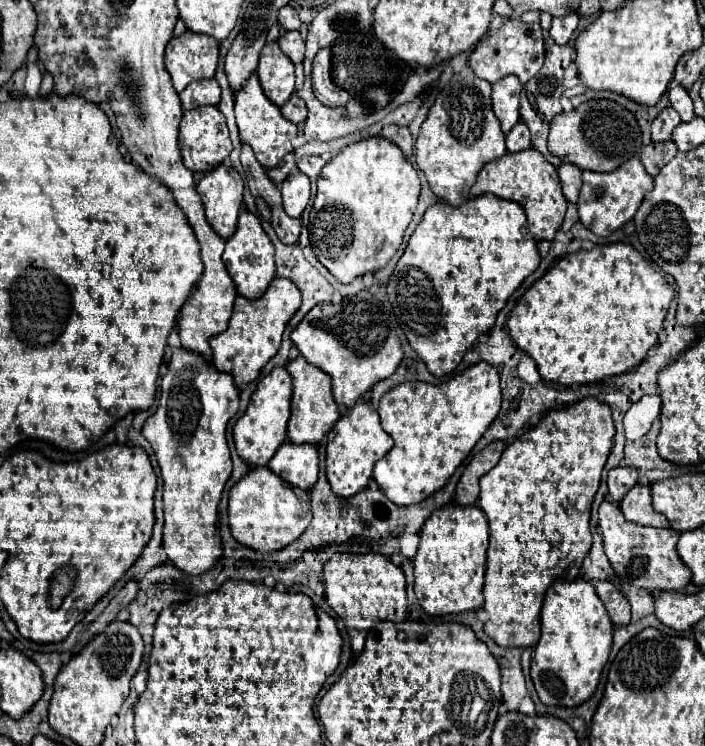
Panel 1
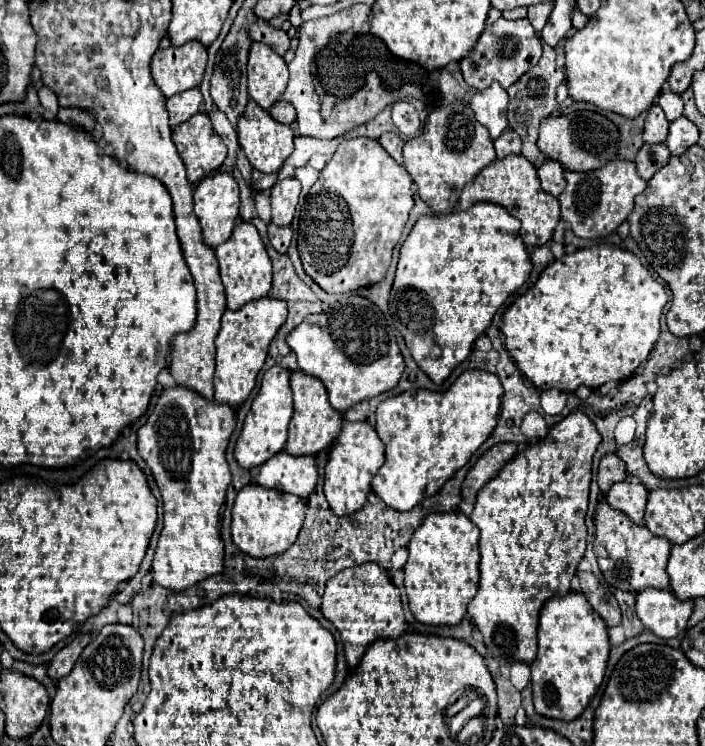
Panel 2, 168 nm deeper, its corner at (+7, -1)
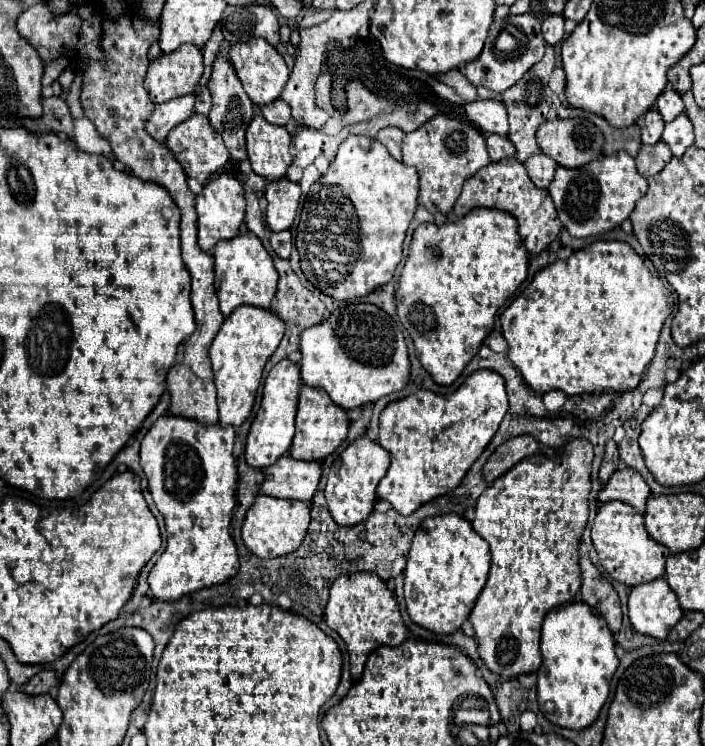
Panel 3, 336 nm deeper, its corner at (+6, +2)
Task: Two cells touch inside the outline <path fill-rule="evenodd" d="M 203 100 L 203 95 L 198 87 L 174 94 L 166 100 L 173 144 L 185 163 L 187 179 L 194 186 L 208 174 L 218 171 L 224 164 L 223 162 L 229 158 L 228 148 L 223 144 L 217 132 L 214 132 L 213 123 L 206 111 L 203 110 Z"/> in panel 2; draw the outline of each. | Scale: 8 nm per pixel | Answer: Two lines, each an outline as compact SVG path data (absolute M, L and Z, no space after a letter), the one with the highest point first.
M198 87L167 98L166 108L170 126L178 126L178 124L192 118L194 114L202 111L204 109L203 100L203 95L201 95Z
M204 110L172 127L172 139L185 163L187 179L194 186L208 174L218 171L229 158L228 148L214 132L213 123Z

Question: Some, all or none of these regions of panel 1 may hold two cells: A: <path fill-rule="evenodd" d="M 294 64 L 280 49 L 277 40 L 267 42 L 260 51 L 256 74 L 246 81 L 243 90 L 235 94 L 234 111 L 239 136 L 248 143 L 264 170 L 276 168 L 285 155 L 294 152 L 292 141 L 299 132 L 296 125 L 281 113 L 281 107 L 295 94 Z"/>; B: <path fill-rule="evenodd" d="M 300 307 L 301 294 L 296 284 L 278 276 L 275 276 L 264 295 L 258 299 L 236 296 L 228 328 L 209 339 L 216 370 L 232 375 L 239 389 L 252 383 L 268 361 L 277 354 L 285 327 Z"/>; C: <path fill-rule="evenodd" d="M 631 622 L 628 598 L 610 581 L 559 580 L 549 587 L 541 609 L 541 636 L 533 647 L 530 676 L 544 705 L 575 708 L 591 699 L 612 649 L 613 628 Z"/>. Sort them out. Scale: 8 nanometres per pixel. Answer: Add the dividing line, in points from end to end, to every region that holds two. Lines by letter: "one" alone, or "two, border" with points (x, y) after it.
A: two, border (255, 74), (263, 94), (280, 107)
B: one
C: two, border (594, 583), (594, 590), (614, 626)

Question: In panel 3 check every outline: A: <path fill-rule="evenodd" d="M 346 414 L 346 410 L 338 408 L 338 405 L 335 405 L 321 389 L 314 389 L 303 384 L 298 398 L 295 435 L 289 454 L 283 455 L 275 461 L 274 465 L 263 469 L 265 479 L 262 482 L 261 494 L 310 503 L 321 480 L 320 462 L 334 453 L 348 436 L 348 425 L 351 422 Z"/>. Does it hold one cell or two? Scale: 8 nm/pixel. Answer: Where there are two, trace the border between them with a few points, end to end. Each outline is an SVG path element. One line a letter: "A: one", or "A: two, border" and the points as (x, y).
A: two, border (288, 454), (299, 460), (319, 462)

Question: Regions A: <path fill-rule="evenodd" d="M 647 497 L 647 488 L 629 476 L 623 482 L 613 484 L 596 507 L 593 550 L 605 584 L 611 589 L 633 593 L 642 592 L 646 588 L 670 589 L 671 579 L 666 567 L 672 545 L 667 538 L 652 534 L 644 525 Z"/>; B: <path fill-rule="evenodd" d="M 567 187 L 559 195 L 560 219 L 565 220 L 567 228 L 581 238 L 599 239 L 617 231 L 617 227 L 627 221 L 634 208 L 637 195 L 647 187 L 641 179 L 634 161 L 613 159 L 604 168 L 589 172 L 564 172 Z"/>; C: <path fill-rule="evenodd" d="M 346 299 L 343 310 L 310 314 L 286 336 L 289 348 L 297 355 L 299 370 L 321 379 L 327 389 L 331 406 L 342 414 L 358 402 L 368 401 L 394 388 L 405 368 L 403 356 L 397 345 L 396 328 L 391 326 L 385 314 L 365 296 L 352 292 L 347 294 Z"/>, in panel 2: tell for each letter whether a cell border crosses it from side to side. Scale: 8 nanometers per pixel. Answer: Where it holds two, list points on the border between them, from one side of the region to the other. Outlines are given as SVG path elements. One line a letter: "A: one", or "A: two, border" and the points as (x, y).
A: two, border (601, 499), (621, 511), (635, 523), (643, 525)
B: one
C: one

